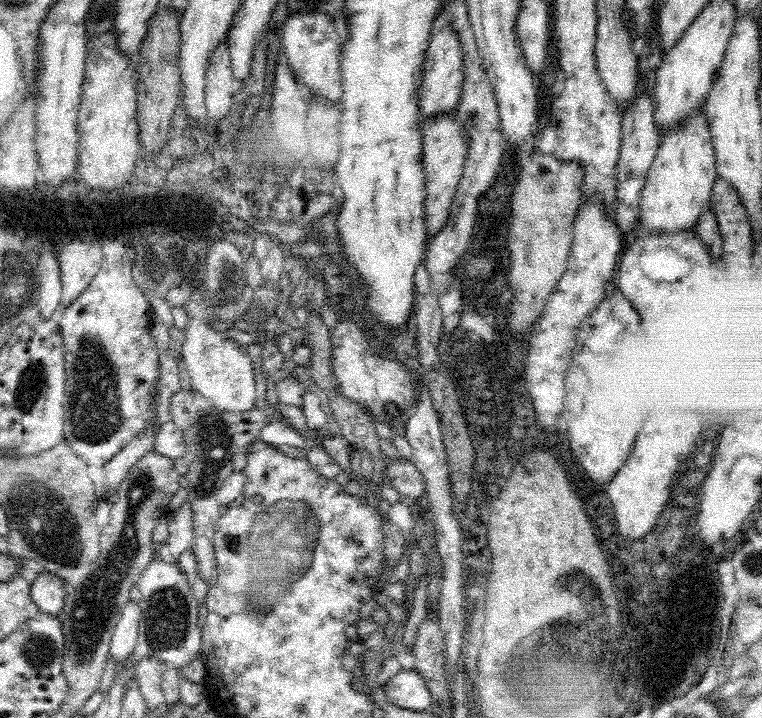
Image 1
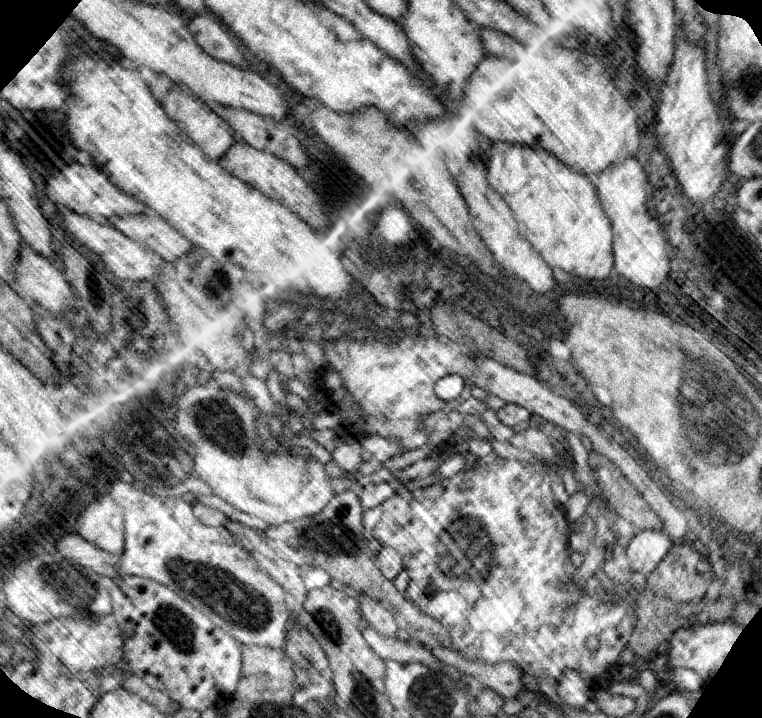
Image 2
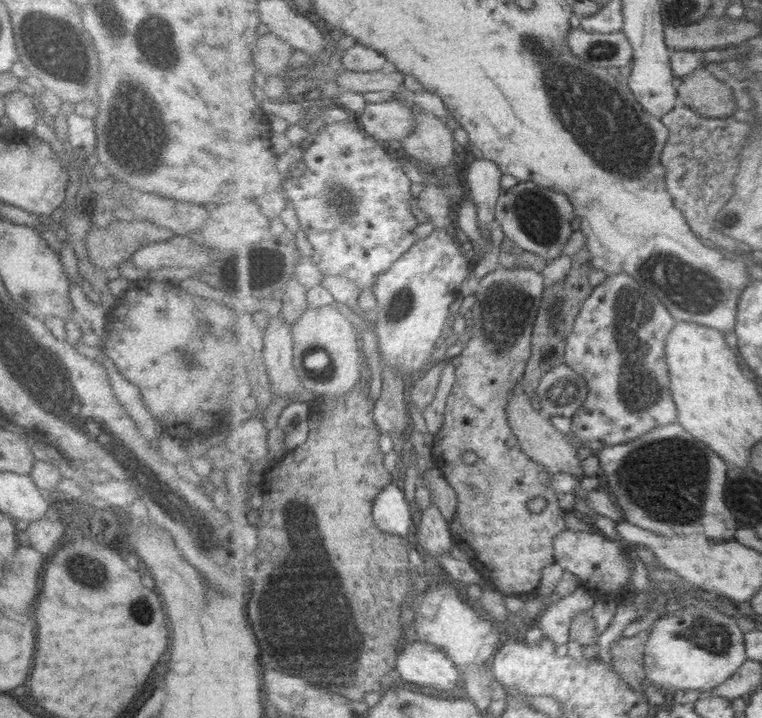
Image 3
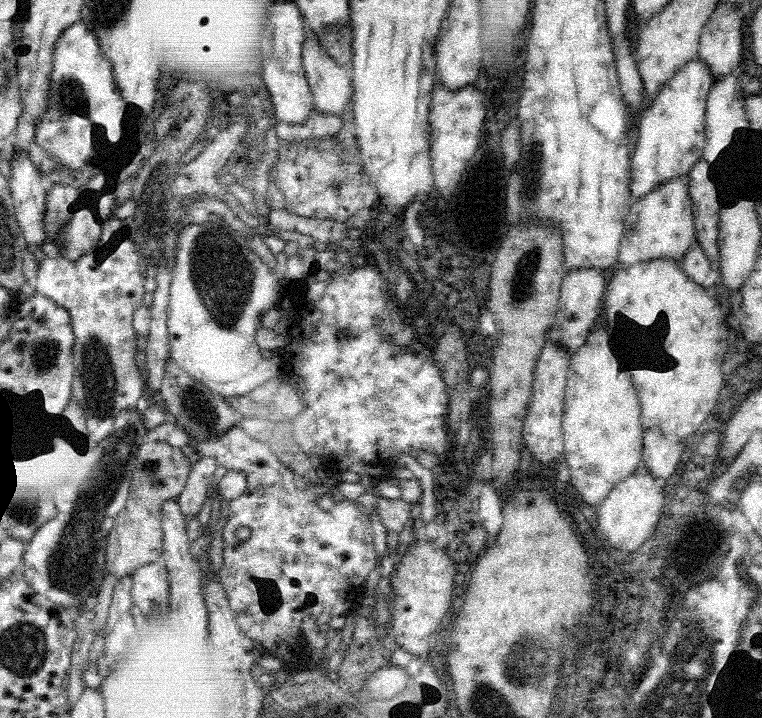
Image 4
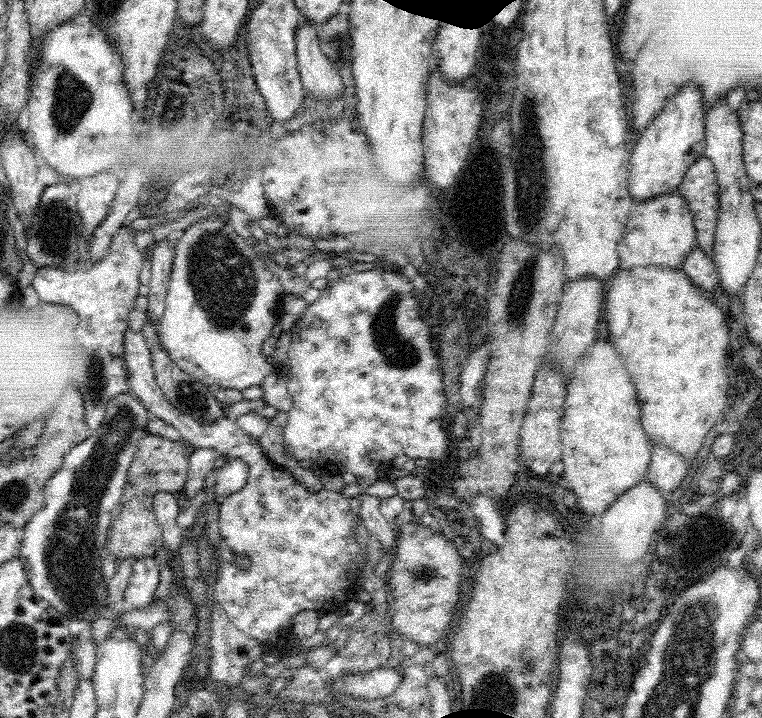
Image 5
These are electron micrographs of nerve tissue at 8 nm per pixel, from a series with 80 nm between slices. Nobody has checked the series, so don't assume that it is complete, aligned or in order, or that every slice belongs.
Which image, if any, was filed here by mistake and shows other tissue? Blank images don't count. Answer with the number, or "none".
3

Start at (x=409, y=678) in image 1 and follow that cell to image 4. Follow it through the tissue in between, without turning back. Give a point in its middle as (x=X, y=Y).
(x=384, y=684)

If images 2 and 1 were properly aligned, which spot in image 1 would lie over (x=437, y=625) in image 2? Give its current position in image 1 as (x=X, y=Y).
(x=218, y=572)

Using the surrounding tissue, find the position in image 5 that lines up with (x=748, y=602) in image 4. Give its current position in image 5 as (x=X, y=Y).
(x=746, y=605)

